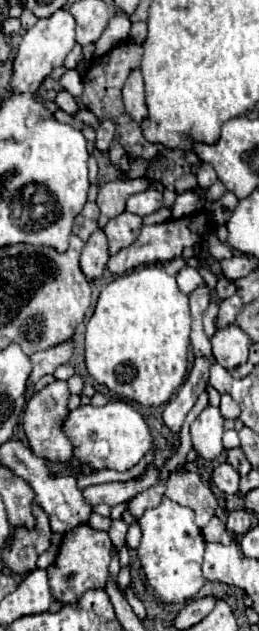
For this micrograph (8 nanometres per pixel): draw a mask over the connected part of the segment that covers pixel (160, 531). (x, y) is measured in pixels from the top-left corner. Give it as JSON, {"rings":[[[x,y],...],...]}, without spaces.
{"rings":[[[164,498],[160,506],[146,510],[138,524],[142,530],[138,558],[142,562],[146,580],[154,588],[156,596],[166,604],[178,604],[194,598],[206,582],[200,570],[206,542],[202,538],[202,530],[194,522],[194,512],[190,508],[178,506],[170,498]]]}

